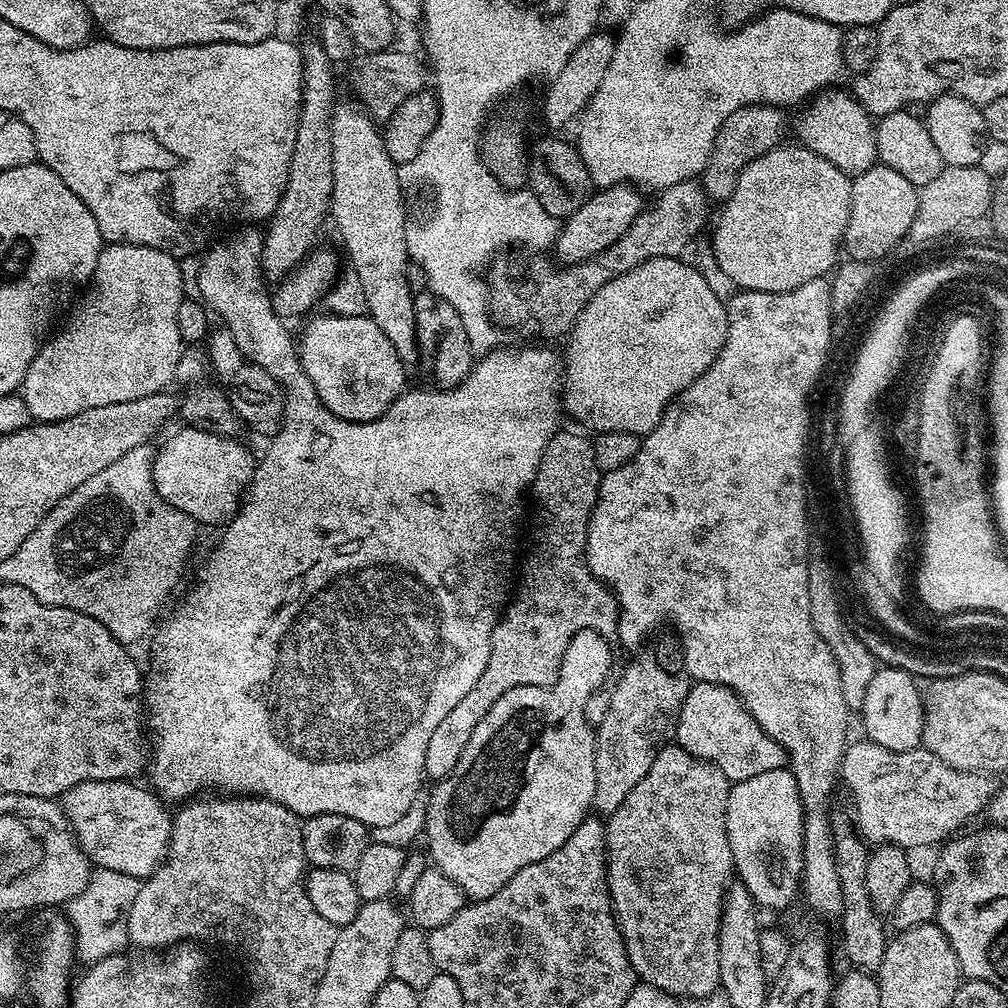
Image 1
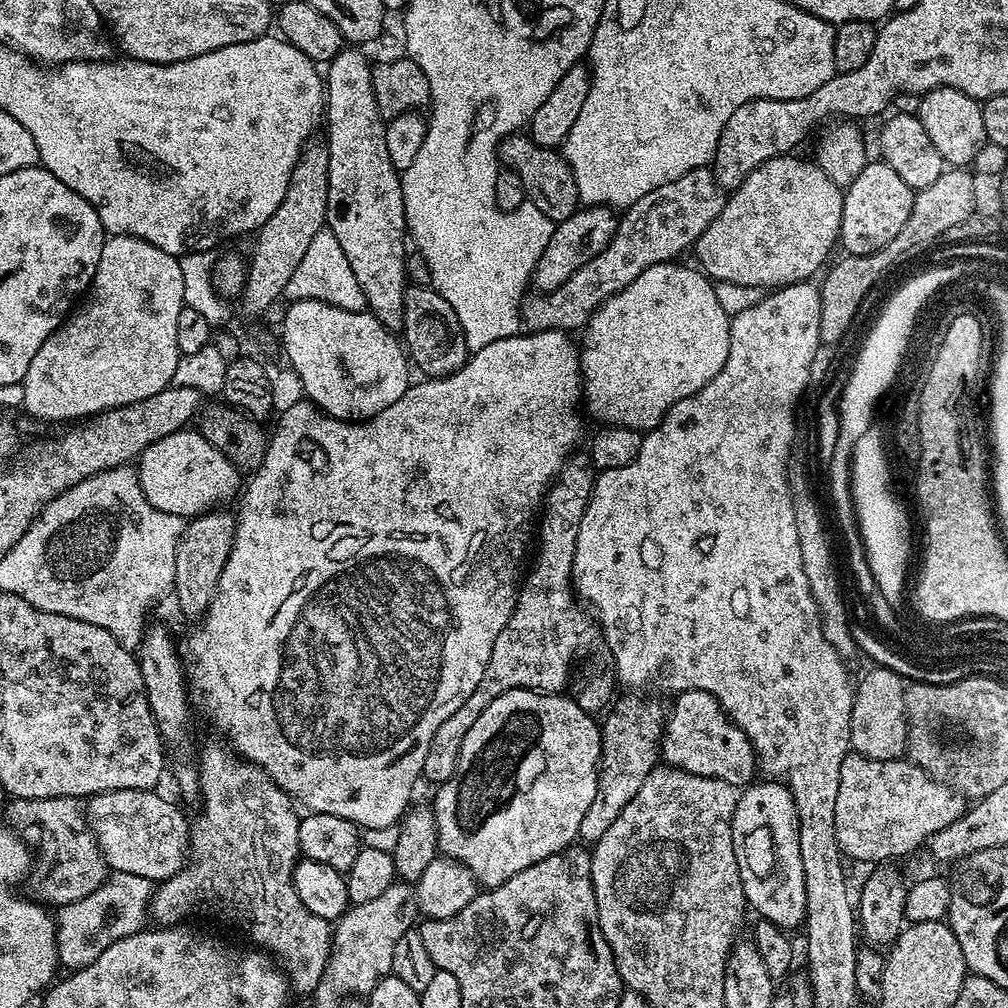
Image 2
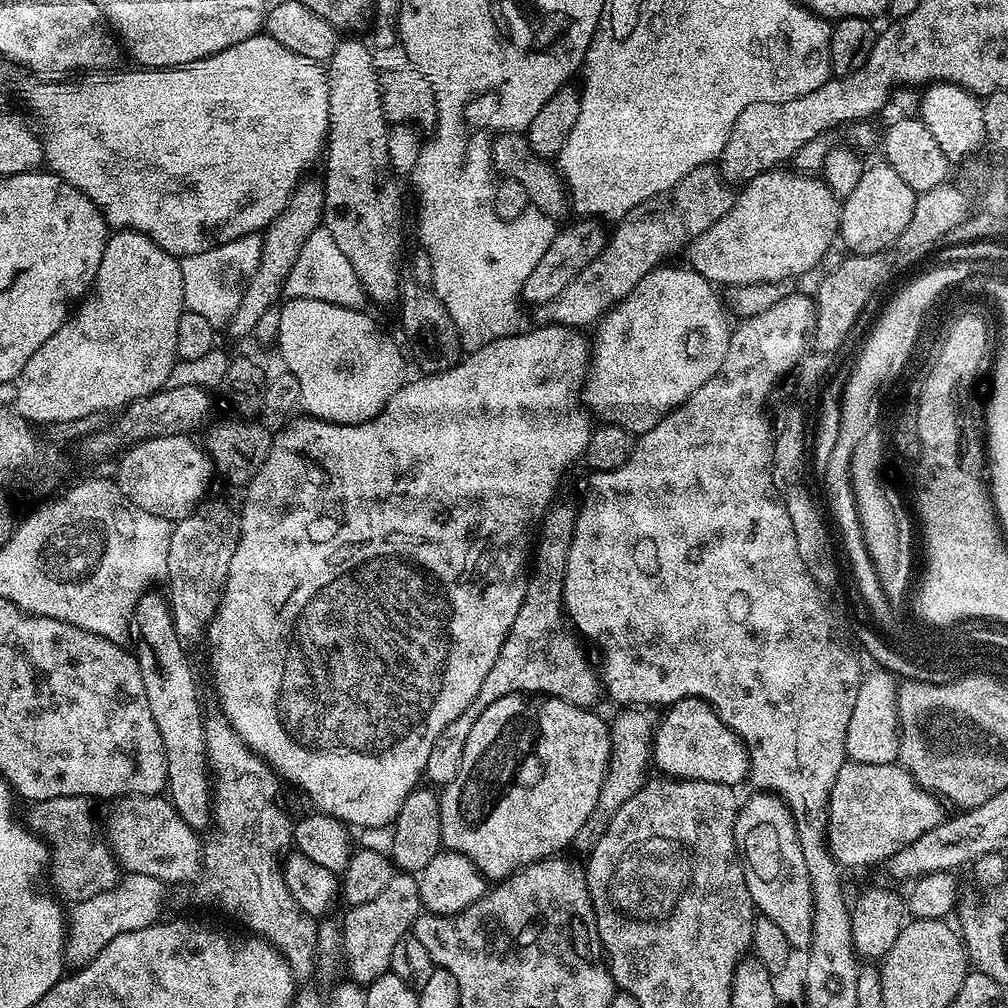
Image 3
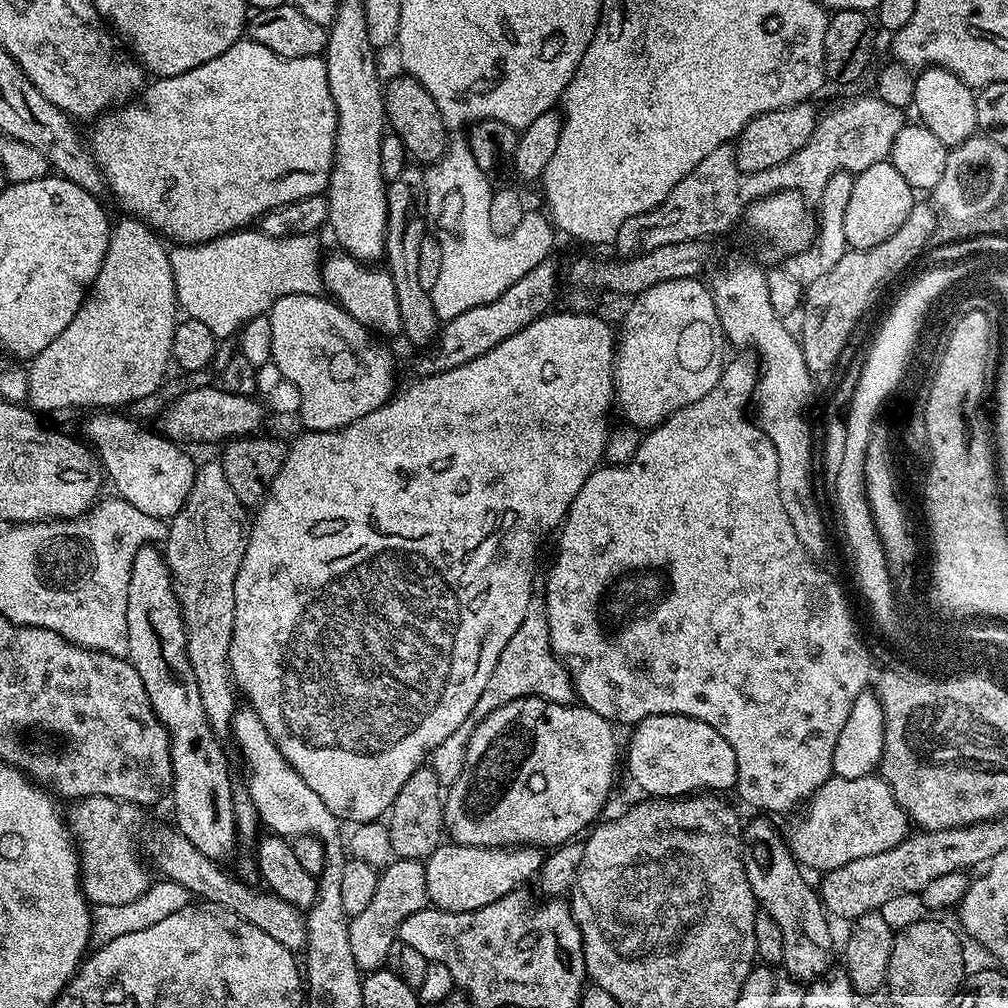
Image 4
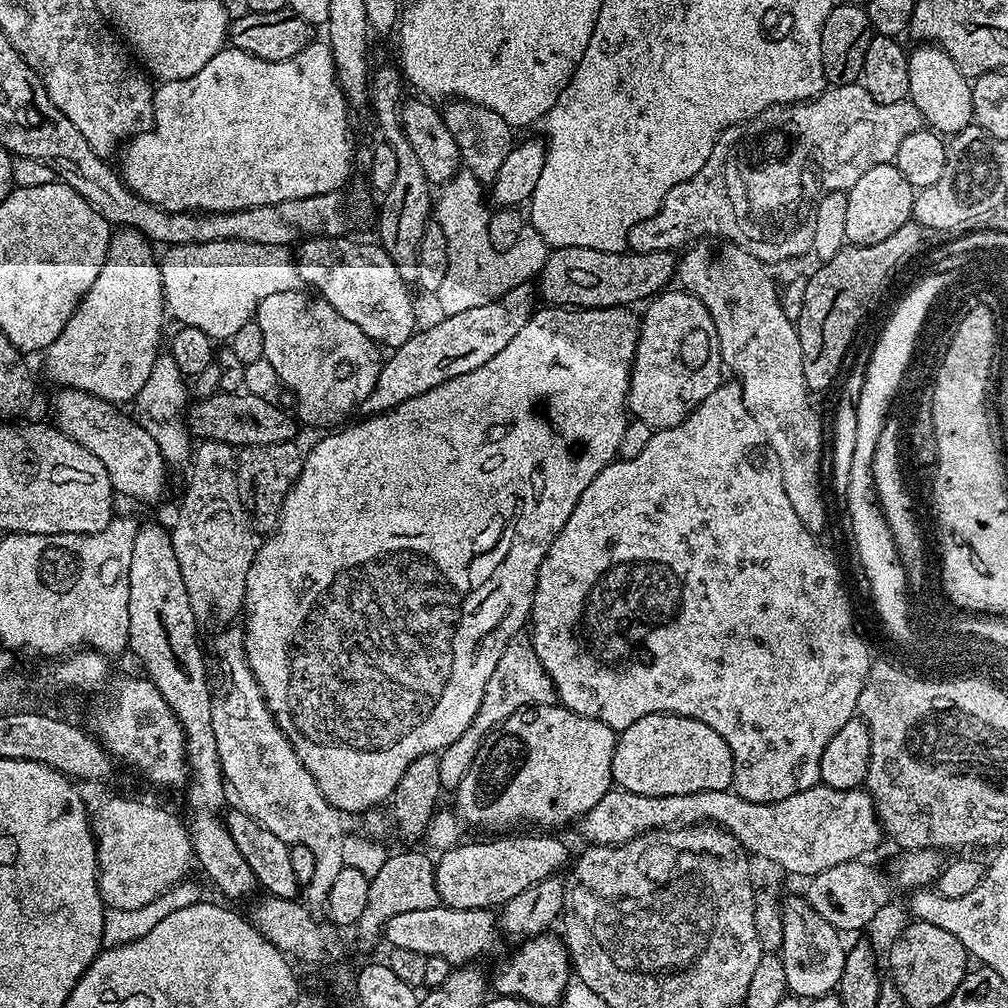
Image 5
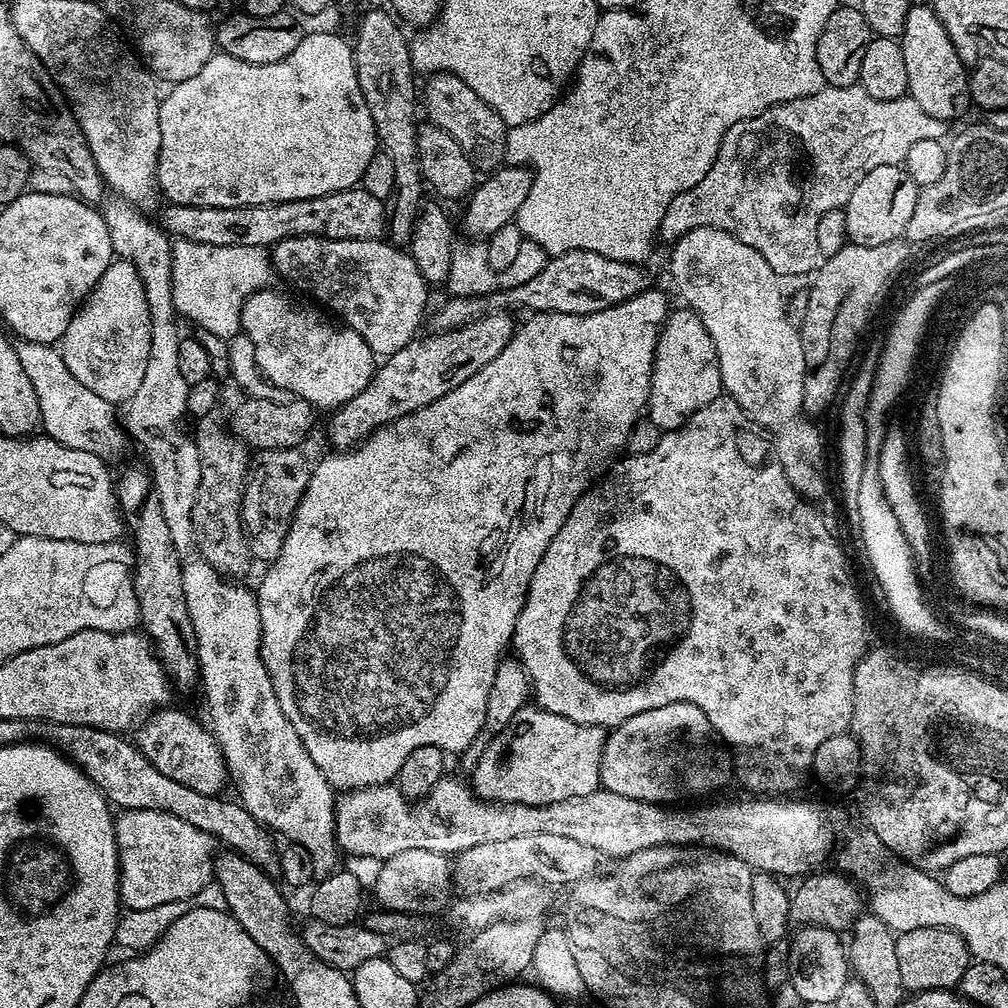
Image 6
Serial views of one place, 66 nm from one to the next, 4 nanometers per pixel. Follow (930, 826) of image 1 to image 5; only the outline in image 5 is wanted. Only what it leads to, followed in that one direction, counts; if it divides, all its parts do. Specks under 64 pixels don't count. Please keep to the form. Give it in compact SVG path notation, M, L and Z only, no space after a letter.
M815 784L812 788L802 790L798 794L790 794L790 798L779 800L773 804L755 804L754 802L746 802L746 798L742 798L734 790L706 790L705 792L695 792L694 794L678 794L677 796L647 796L646 794L634 794L623 790L609 790L602 798L602 802L598 802L598 806L594 806L582 817L578 827L584 831L584 836L588 842L592 844L625 844L630 842L636 836L641 836L644 832L655 832L657 830L672 830L677 826L695 826L698 824L709 823L726 829L734 834L734 838L738 838L738 842L742 847L748 849L753 857L761 856L764 860L769 860L772 864L781 864L786 871L792 876L804 876L803 878L811 878L816 876L822 870L830 870L830 866L838 866L842 862L850 862L867 857L867 852L872 852L880 844L880 836L882 837L882 821L876 815L876 804L872 801L871 796L863 787L849 788L848 790L834 790L825 784Z

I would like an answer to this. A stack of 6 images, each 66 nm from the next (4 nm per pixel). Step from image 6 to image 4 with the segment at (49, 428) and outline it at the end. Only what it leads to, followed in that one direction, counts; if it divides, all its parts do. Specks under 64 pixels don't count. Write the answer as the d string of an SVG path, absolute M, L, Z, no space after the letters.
M108 410L93 411L91 415L89 415L92 417L90 417L89 420L84 424L84 432L86 435L88 435L88 437L86 437L87 443L94 449L95 455L98 457L103 471L106 473L107 479L108 476L110 479L112 479L112 484L114 487L116 487L115 495L119 497L119 499L130 502L130 506L134 506L138 510L142 510L142 514L150 514L156 520L167 521L169 518L176 516L184 509L184 504L186 503L186 501L188 501L190 490L194 486L194 478L196 477L196 470L198 467L197 461L192 461L191 458L183 452L183 450L185 451L185 449L181 447L181 445L177 443L177 441L168 439L167 436L161 434L156 430L153 430L153 432L143 432L143 430L140 429L134 421L127 420L127 418L124 416L116 415L120 414L113 414Z

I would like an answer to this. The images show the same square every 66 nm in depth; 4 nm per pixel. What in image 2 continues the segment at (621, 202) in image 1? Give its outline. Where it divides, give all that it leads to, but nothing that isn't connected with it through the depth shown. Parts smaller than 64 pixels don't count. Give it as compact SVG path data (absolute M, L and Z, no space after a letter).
M584 206L570 218L556 224L554 234L550 234L550 243L542 250L542 258L538 258L538 266L532 272L531 283L536 284L535 291L540 294L550 294L562 282L566 282L590 258L602 254L608 243L616 237L617 221L613 209L607 206Z

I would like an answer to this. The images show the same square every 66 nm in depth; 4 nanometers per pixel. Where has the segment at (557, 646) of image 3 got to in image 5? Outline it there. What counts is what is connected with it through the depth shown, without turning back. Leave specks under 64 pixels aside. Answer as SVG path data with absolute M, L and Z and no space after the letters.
M521 634L509 642L506 650L502 650L502 658L498 658L498 666L494 666L494 674L490 674L490 682L486 682L486 690L482 690L482 706L478 706L478 714L474 714L474 722L466 726L466 734L450 746L446 746L438 754L438 782L445 793L455 793L456 787L466 778L466 770L474 766L474 758L480 749L480 743L491 734L510 714L520 708L530 708L538 704L555 704L556 687L552 679L544 671L542 662L534 650L531 639Z

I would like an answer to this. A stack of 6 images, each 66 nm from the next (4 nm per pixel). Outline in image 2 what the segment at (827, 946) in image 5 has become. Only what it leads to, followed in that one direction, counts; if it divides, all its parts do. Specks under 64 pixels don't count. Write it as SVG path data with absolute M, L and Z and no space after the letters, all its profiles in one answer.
M753 782L737 795L736 809L732 819L734 854L738 858L738 870L744 887L747 907L757 913L757 917L774 922L785 930L799 929L804 923L806 910L806 878L802 874L802 854L800 853L800 827L796 817L796 807L792 795L779 782Z

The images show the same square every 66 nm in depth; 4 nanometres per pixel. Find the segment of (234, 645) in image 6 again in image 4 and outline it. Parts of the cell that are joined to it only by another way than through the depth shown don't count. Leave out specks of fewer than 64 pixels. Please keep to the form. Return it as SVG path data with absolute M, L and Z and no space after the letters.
M247 706L241 707L232 715L230 736L231 739L236 739L236 744L240 747L245 762L248 763L247 799L256 807L257 817L263 827L265 824L269 833L285 838L314 837L324 845L324 868L319 877L323 878L324 884L328 884L328 876L340 876L340 854L346 850L342 832L340 836L341 821L328 809L326 802L322 802L322 798L318 798L318 794L314 794L314 790L310 790L310 786L306 786L306 782L302 782L302 774L298 774L298 770L294 770L294 766L290 766L290 762L286 762L286 758L282 758L282 750L278 750L278 746L270 738L266 726L262 726L262 720L258 718L258 714Z

